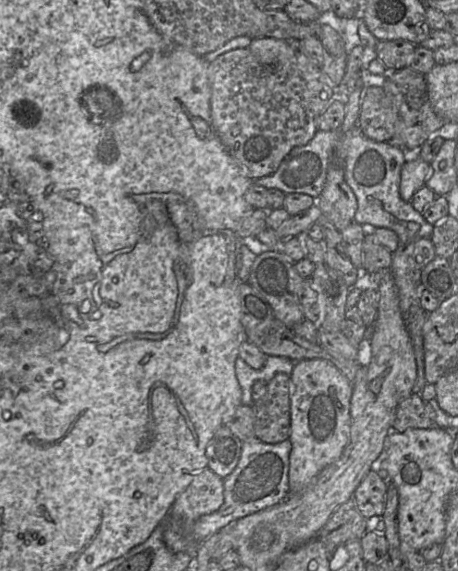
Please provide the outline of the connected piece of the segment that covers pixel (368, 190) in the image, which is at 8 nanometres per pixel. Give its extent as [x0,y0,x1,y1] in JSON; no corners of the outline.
[253,126,434,320]

